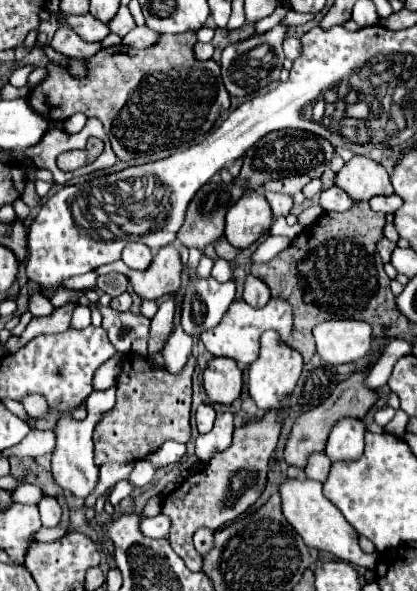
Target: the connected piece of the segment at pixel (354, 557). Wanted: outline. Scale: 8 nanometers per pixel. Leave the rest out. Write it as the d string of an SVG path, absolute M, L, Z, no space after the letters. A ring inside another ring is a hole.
M298 478L286 480L280 486L280 496L282 496L282 512L284 512L286 520L294 526L294 530L304 538L304 542L310 548L330 552L344 562L374 570L376 560L378 560L376 554L364 554L360 550L356 530L352 530L352 526L348 526L348 522L342 518L340 510L336 510L336 506L332 506L332 502L328 502L328 498L324 498L320 482L308 480L308 478L306 480L298 480Z

